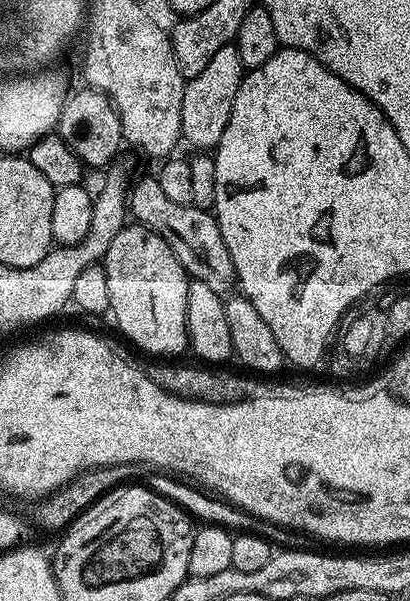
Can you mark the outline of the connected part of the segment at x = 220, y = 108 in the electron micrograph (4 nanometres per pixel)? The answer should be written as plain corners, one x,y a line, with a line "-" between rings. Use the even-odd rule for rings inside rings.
230,45
219,49
211,61
207,61
199,77
188,80
183,93
183,113
181,114
182,140
193,149
213,149
227,129
231,117
231,105
235,105
235,93
239,93
241,80
245,78
247,68
241,63
236,46

